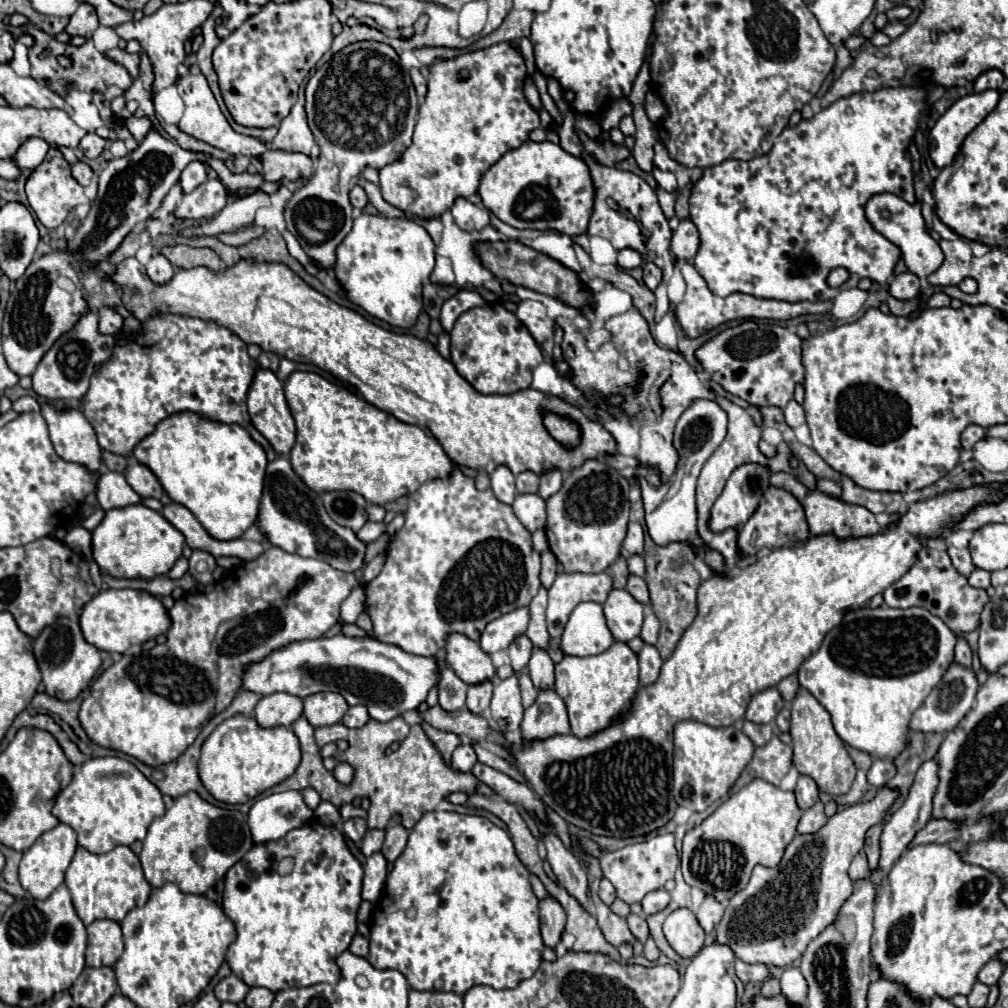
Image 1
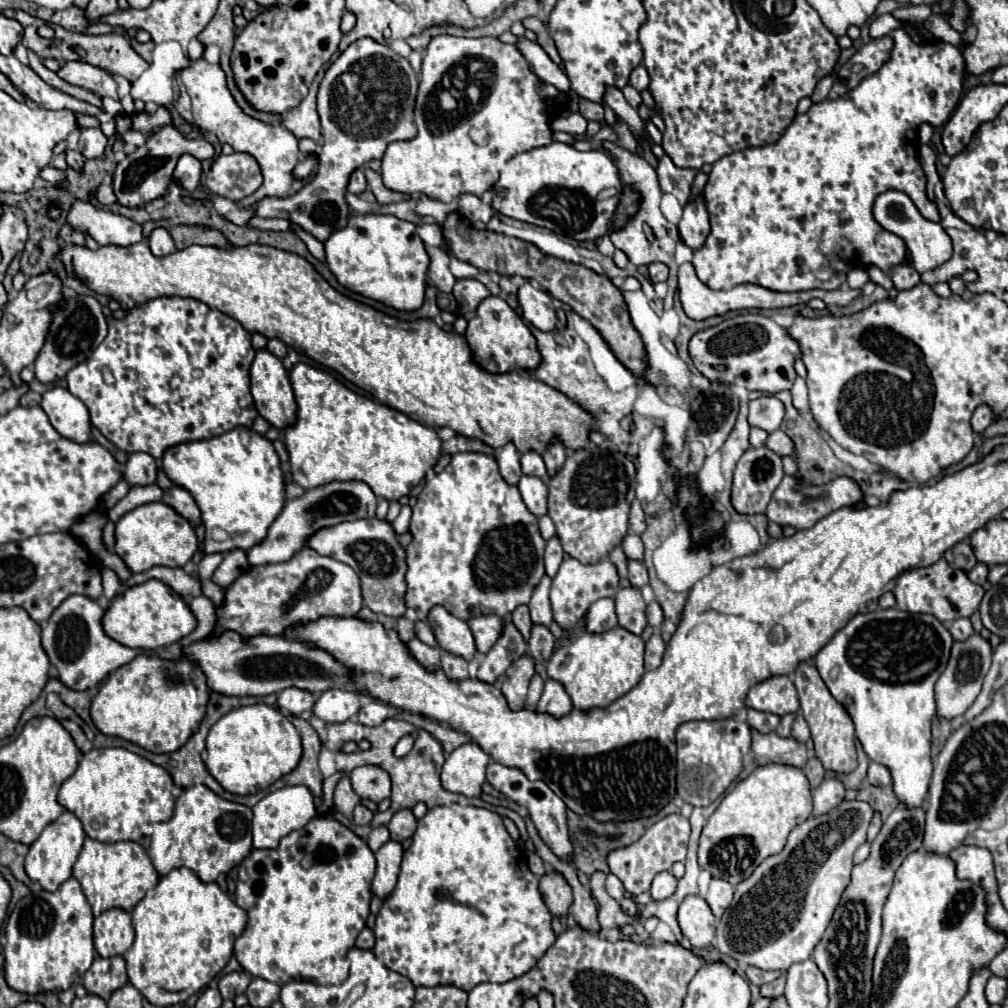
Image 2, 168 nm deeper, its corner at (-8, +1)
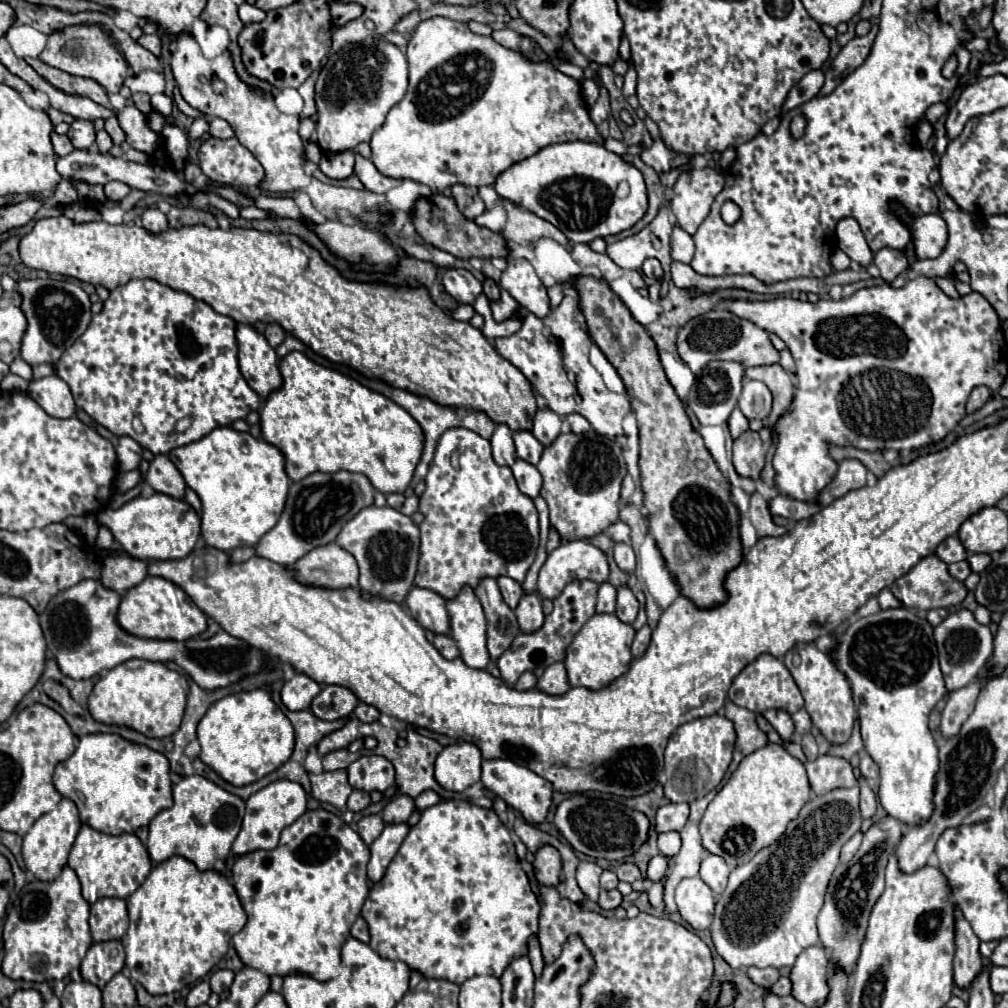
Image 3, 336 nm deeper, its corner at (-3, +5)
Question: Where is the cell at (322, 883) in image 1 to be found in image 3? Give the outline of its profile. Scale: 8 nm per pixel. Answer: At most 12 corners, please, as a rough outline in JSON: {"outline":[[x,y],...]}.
{"outline":[[305,811],[237,857],[247,967],[329,981],[369,847]]}

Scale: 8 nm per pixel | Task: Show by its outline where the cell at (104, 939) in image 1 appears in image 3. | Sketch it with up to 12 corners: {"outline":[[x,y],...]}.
{"outline":[[103,897],[91,905],[95,943],[127,931],[125,899]]}

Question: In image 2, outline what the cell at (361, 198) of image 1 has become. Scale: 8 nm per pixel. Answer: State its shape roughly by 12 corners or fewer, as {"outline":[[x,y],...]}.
{"outline":[[364,171],[352,173],[348,191],[354,195],[366,191]]}

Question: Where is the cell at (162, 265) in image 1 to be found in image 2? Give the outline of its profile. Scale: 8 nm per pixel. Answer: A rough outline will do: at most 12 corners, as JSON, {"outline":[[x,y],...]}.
{"outline":[[166,229],[148,237],[152,255],[166,257],[176,251]]}

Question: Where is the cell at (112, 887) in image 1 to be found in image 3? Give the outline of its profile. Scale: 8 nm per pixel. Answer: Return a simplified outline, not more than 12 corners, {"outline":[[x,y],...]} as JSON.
{"outline":[[81,825],[69,867],[83,897],[129,897],[151,859],[131,833]]}

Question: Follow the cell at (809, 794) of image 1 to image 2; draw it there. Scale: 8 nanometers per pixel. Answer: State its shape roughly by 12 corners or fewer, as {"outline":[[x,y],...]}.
{"outline":[[816,757],[808,759],[804,775],[810,787],[824,781],[824,767]]}

